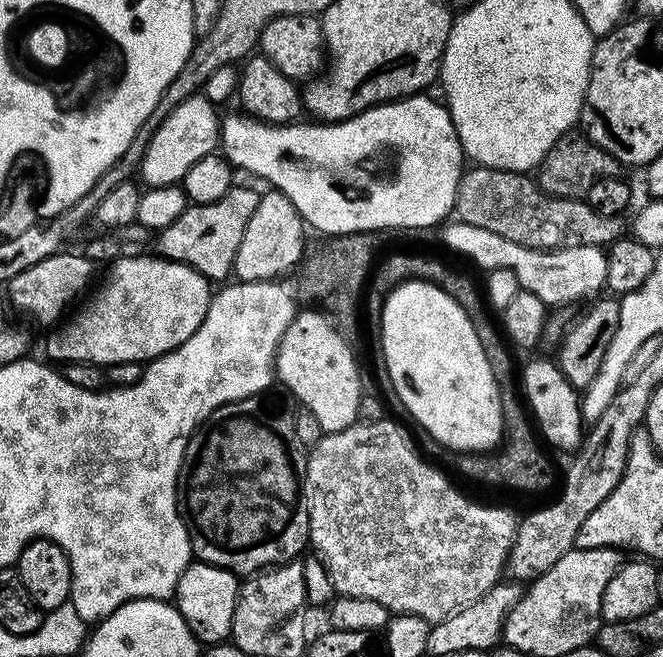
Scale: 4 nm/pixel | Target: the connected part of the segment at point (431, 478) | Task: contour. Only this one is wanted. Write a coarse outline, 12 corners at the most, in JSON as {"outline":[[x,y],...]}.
{"outline":[[403,423],[307,453],[341,596],[435,622],[501,583],[518,516]]}

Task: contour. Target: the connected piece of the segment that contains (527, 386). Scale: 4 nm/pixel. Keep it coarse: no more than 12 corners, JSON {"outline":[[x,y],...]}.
{"outline":[[555,359],[532,360],[522,396],[543,443],[575,453],[582,396]]}

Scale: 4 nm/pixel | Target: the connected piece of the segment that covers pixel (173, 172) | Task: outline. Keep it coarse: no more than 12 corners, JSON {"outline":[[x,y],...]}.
{"outline":[[203,94],[160,123],[138,169],[150,188],[180,184],[217,151],[222,116]]}

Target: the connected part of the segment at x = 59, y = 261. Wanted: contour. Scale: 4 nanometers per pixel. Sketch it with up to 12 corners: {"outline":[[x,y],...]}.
{"outline":[[59,250],[6,285],[8,303],[55,325],[94,264]]}

